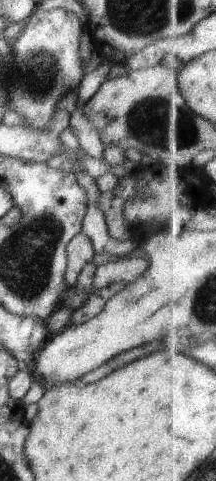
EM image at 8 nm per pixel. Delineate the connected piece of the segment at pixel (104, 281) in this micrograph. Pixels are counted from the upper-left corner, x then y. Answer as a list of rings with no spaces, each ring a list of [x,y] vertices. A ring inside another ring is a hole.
[[[140,253],[128,259],[103,263],[96,267],[91,293],[109,285],[115,285],[115,283],[123,283],[124,286],[133,283],[133,280],[141,277],[148,267],[148,258]]]

